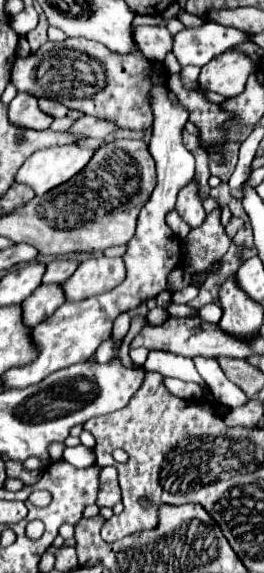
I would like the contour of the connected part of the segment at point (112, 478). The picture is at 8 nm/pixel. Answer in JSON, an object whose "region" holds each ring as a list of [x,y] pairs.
{"region":[[[103,469],[97,505],[99,507],[113,507],[117,501],[121,501],[121,491],[117,485],[117,471],[115,469]]]}

